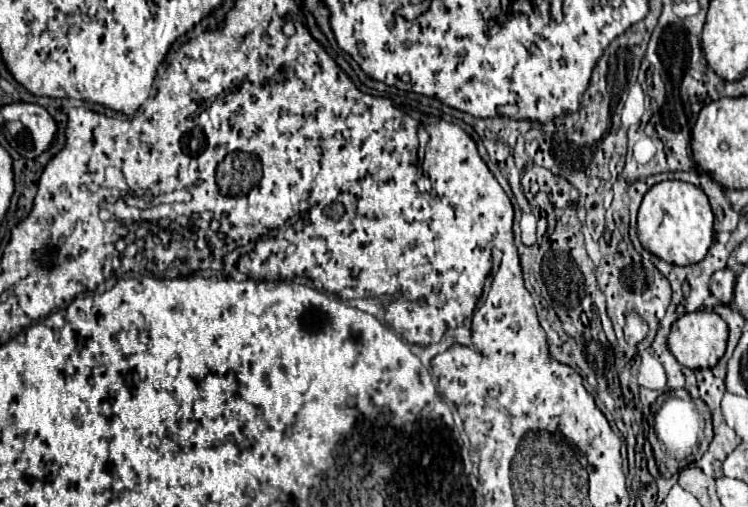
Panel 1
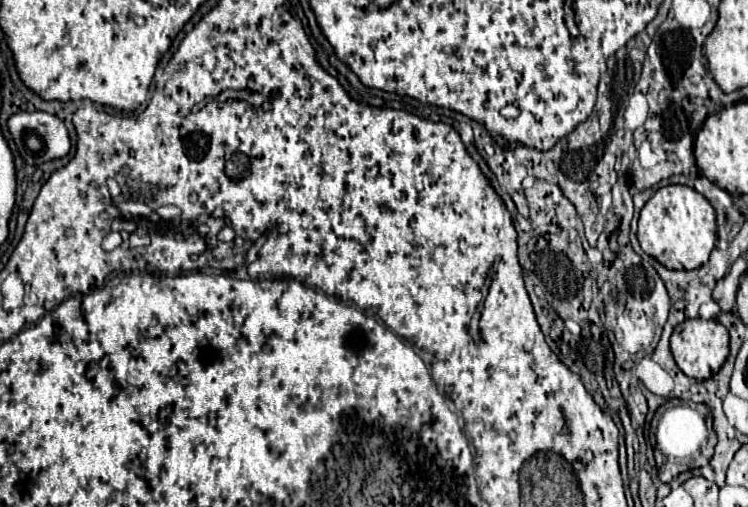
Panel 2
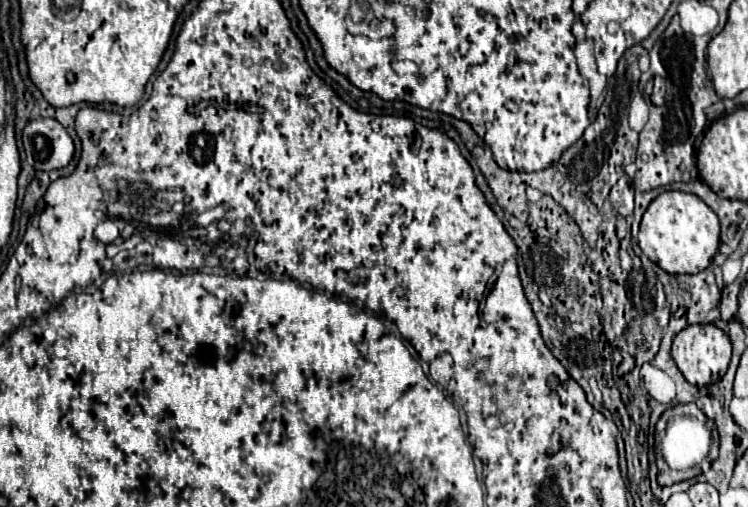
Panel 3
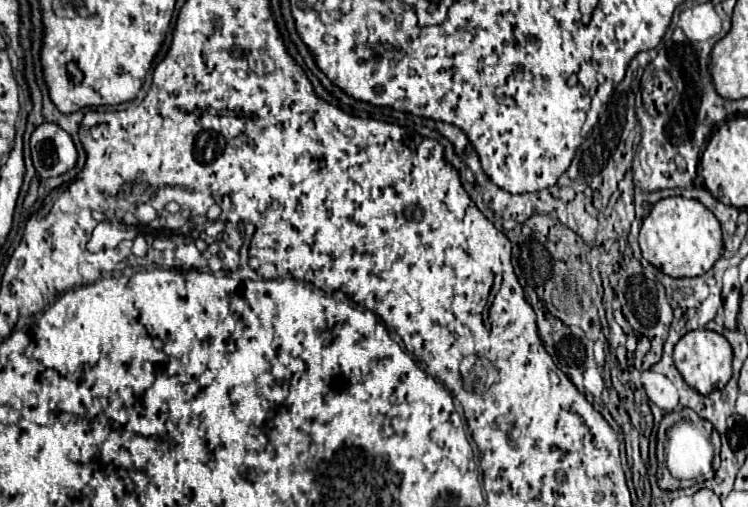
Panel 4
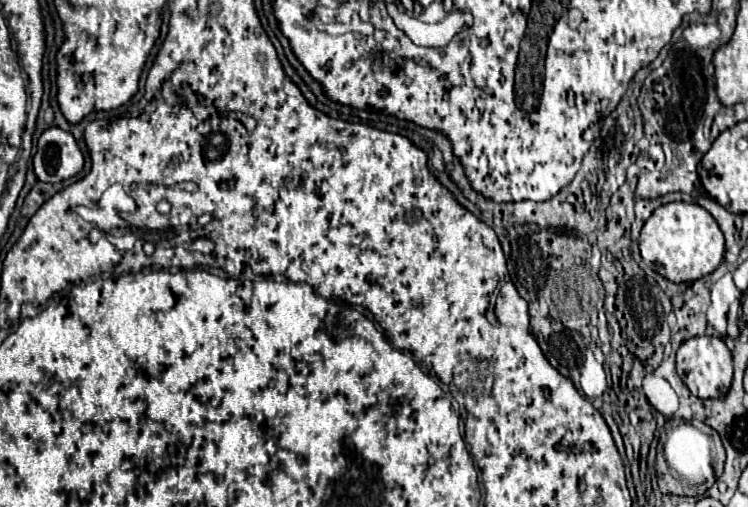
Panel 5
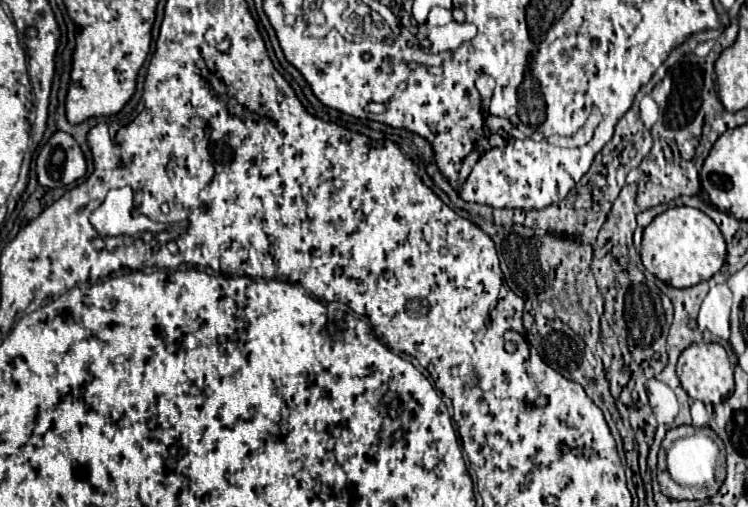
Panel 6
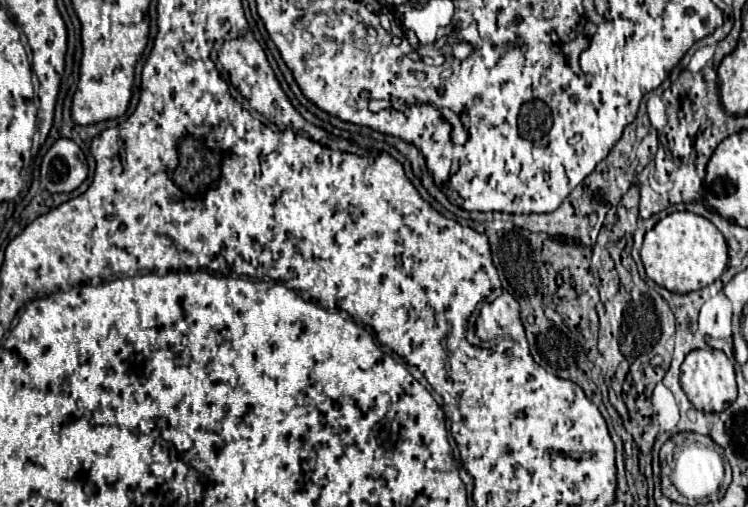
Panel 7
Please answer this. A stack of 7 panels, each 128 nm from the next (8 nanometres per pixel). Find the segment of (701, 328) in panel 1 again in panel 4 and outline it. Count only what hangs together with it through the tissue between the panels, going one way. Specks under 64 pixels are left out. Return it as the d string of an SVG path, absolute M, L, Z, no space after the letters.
M698 328L684 334L674 346L674 364L682 378L700 394L710 394L716 388L722 388L732 376L732 348L728 340L712 330Z

